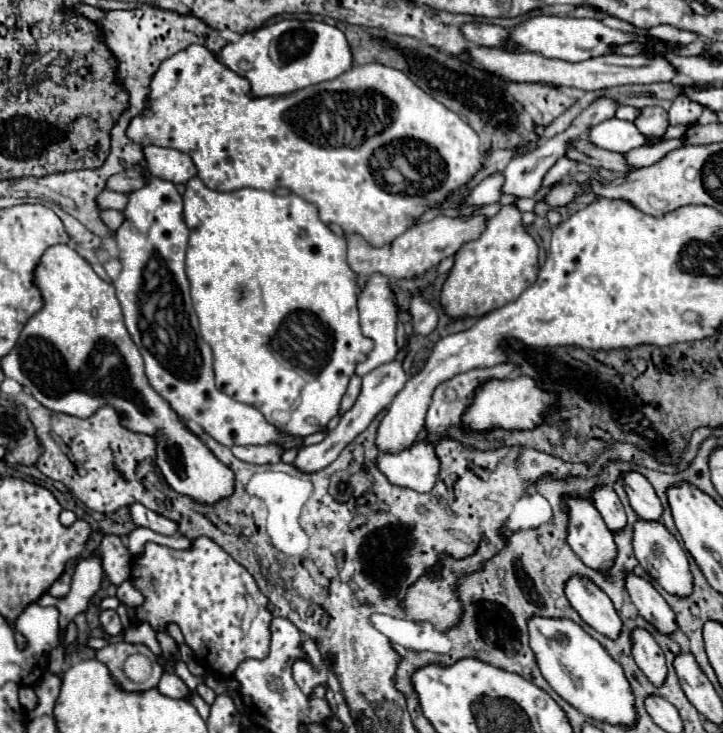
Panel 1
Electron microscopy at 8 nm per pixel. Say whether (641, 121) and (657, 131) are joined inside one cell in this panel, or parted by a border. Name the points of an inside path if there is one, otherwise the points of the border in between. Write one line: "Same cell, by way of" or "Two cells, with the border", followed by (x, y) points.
Same cell, by way of (650, 124)

